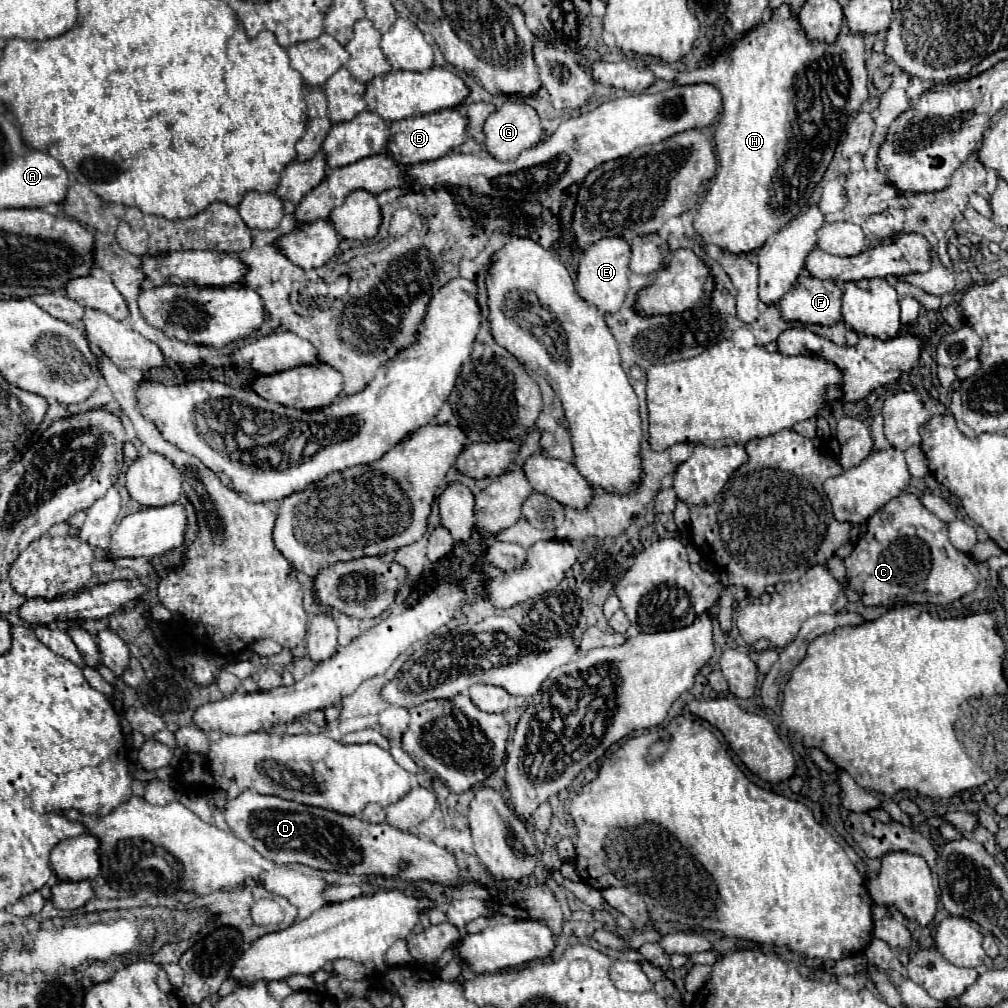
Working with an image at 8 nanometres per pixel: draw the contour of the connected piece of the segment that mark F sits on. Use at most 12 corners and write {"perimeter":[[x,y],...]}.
{"perimeter":[[802,276],[778,302],[784,320],[832,326],[842,288]]}

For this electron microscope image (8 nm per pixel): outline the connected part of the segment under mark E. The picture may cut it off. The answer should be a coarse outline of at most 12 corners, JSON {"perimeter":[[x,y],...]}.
{"perimeter":[[602,238],[580,258],[576,290],[606,314],[628,292],[630,248]]}

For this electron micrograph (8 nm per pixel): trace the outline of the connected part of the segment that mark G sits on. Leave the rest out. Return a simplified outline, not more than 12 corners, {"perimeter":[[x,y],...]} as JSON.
{"perimeter":[[504,102],[484,124],[486,150],[516,160],[542,140],[528,104]]}

